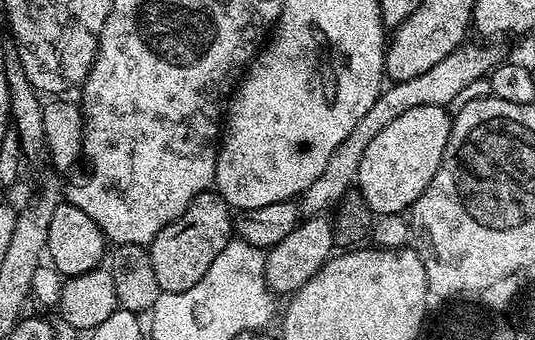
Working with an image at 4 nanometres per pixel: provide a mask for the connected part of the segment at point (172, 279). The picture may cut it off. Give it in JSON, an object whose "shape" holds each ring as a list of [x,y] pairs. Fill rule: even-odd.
{"shape":[[[209,189],[198,193],[194,201],[170,225],[158,233],[150,244],[154,277],[158,277],[161,292],[182,293],[192,286],[198,285],[202,277],[206,277],[206,269],[214,265],[214,257],[226,249],[228,240],[234,235],[234,211],[228,206],[226,200],[220,196],[219,191]]]}

